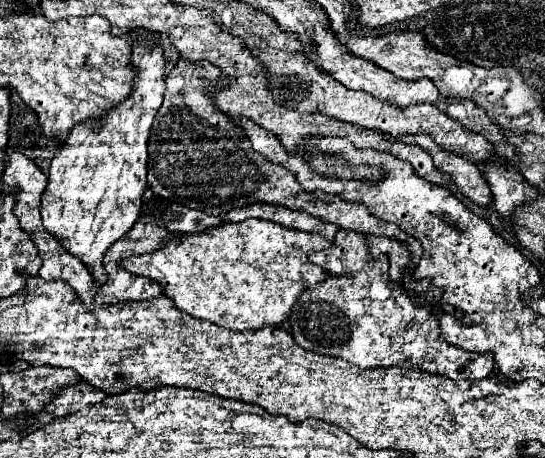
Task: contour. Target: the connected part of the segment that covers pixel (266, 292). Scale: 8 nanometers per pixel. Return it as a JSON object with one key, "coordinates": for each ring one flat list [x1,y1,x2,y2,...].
{"coordinates":[[247,219,243,223,221,223,199,233,175,233,153,253,133,255,129,259,119,261,119,265,129,273,151,277,153,281,161,283,165,295,175,301,179,311,189,313,197,319,207,319,219,327,247,331,261,329,265,325,279,325,287,319,291,307,295,305,303,289,315,287,327,277,325,271,321,271,309,261,307,253,317,249,329,249,329,245,331,243,319,234,285,229,265,219]]}

